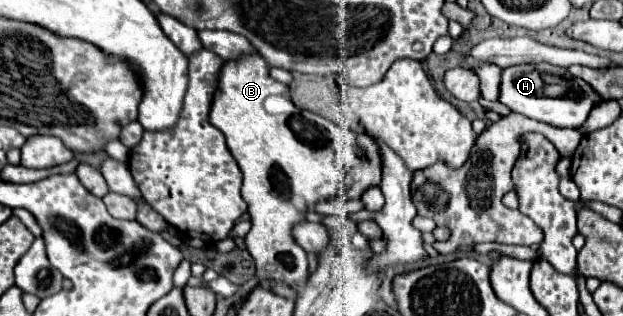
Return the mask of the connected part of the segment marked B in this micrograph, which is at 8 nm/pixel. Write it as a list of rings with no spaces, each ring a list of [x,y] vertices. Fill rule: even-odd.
[[[248,55],[248,57],[242,57],[238,61],[226,61],[226,65],[222,67],[222,75],[220,75],[220,83],[218,83],[218,91],[214,95],[214,101],[212,101],[212,111],[210,111],[210,123],[214,127],[218,127],[224,137],[226,137],[226,145],[230,149],[230,153],[234,155],[234,159],[238,161],[238,167],[240,171],[244,173],[244,185],[242,185],[242,197],[244,201],[248,203],[248,215],[250,215],[250,223],[252,223],[252,229],[248,231],[246,235],[246,247],[250,251],[250,255],[254,257],[254,263],[256,263],[256,275],[260,279],[278,279],[290,287],[294,287],[296,283],[300,281],[306,281],[308,279],[308,259],[306,259],[306,251],[302,251],[302,247],[298,247],[298,243],[294,241],[292,237],[292,227],[296,227],[298,223],[304,223],[306,221],[306,213],[312,211],[312,207],[320,201],[326,201],[326,199],[336,199],[336,197],[346,197],[346,199],[360,199],[364,195],[364,191],[368,191],[370,187],[376,187],[380,185],[382,181],[382,171],[384,171],[384,163],[382,163],[382,155],[380,155],[380,147],[376,143],[374,137],[370,137],[366,131],[342,131],[332,119],[326,119],[322,115],[316,115],[312,111],[299,110],[291,100],[289,87],[286,87],[284,83],[278,83],[274,81],[270,75],[268,75],[268,63],[260,57],[260,55]]]

